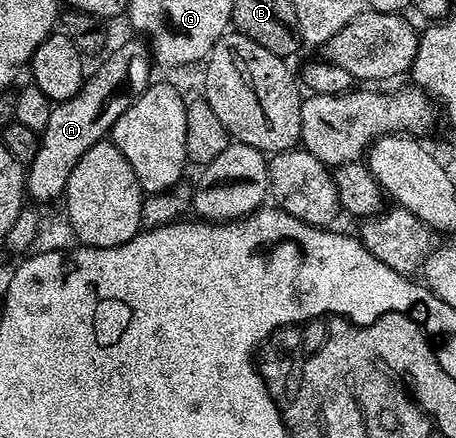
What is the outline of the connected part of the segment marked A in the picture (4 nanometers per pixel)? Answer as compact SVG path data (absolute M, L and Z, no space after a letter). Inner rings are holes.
M141 39L135 40L139 41L127 41L116 53L109 54L96 67L95 74L92 77L90 74L84 80L82 87L77 91L77 95L73 95L73 99L52 104L49 123L45 123L39 138L37 155L29 162L29 168L25 173L25 193L32 202L43 206L49 204L50 201L57 200L58 197L60 200L67 192L69 175L73 175L73 167L77 167L81 155L85 155L85 151L89 151L89 147L93 147L99 141L104 140L117 123L117 119L121 119L123 112L144 93L148 85L152 84L153 58L148 44Z

